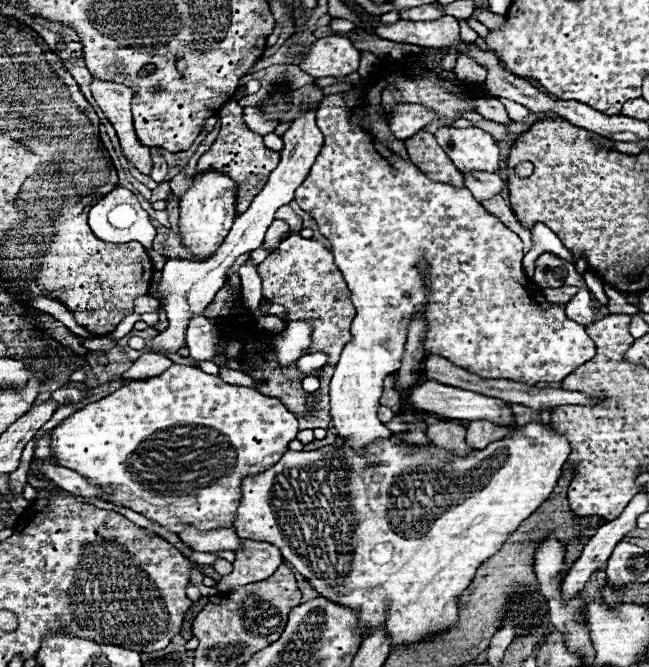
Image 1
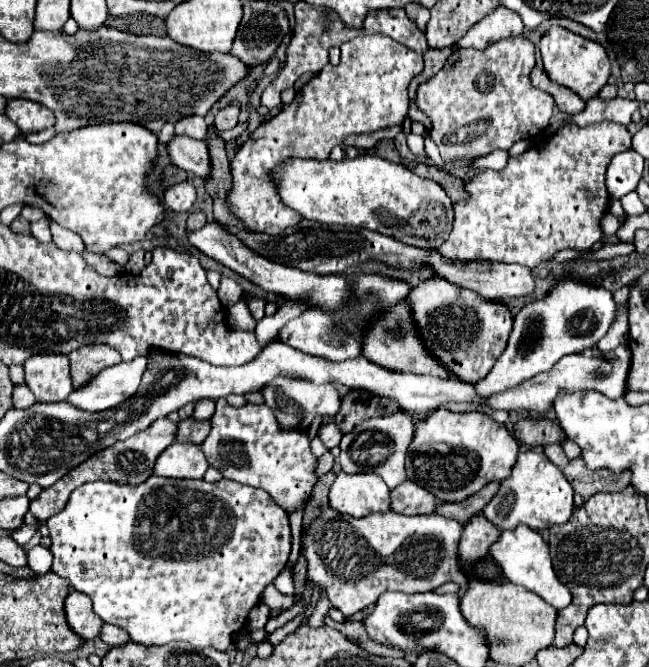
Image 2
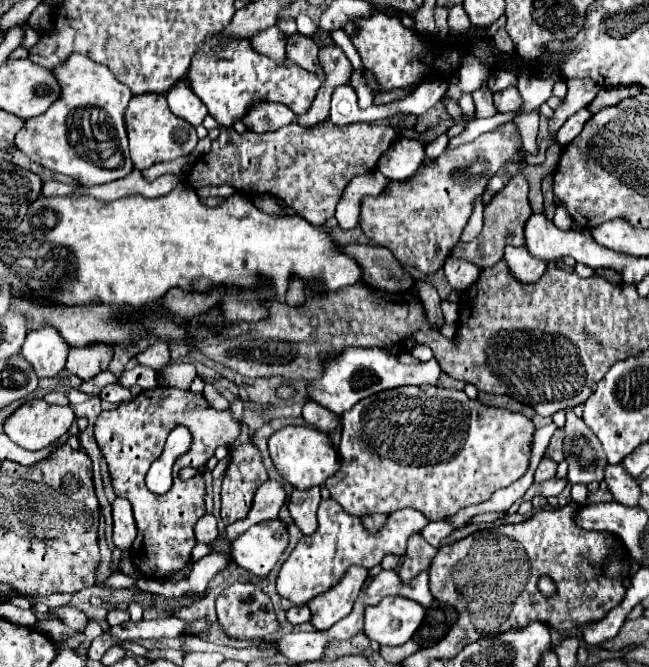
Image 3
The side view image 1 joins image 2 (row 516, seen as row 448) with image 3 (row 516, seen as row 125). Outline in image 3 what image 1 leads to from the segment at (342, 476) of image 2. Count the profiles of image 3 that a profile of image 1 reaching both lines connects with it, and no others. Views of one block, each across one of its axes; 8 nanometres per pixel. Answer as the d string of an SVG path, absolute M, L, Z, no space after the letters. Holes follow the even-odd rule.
M326 500L318 508L316 532L312 536L304 536L294 548L294 552L290 554L290 558L282 564L278 572L278 580L276 580L278 594L298 606L308 604L314 596L332 588L344 576L348 566L356 564L370 570L372 566L380 564L386 554L402 556L406 552L408 536L420 532L428 522L430 520L422 512L404 508L404 510L392 512L386 524L382 526L382 530L376 536L372 536L362 528L360 518L346 514L338 502Z

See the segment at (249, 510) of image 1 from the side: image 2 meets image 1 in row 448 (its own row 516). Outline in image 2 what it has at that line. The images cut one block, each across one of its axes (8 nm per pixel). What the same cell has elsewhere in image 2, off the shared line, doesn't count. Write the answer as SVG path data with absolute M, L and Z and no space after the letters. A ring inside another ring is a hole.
M526 450L520 452L512 476L502 482L500 492L488 502L488 506L484 506L482 514L502 532L512 530L518 524L524 524L532 530L546 530L554 524L568 522L574 508L572 494L572 486L564 478L562 470L554 466L542 450ZM322 508L322 518L314 520L310 526L302 528L300 534L300 552L306 558L306 580L318 594L326 594L330 604L338 608L344 616L352 616L362 608L374 604L380 594L388 590L398 590L404 594L430 592L442 586L444 582L458 582L460 594L464 592L466 576L458 566L458 542L464 530L464 524L444 518L440 514L420 514L404 516L398 512L378 512L362 518L340 514L334 508Z

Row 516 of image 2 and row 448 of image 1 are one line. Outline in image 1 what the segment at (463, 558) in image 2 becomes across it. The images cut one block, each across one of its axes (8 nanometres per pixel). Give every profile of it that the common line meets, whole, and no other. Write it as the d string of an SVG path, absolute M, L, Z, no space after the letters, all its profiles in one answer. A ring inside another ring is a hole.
M476 420L468 424L466 430L466 444L474 450L484 450L488 444L504 438L510 432L510 428L486 422L486 420Z

